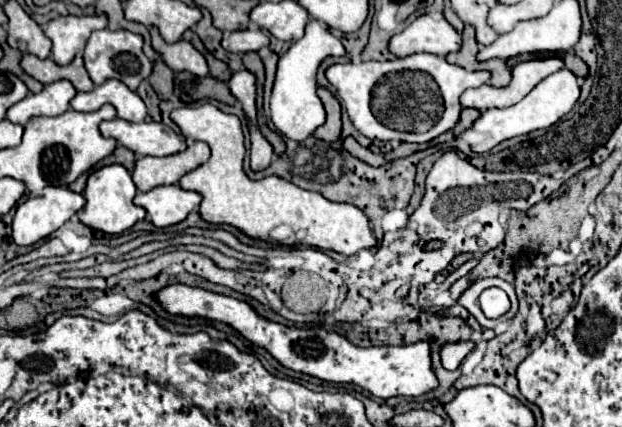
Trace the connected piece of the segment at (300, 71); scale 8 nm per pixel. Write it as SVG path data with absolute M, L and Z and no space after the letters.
M311 20L305 28L305 36L293 42L291 48L281 56L270 99L270 118L281 135L295 142L303 142L325 122L323 104L315 94L317 90L315 74L319 64L327 56L343 56L343 54L345 54L343 44L329 32L329 28L319 20Z

